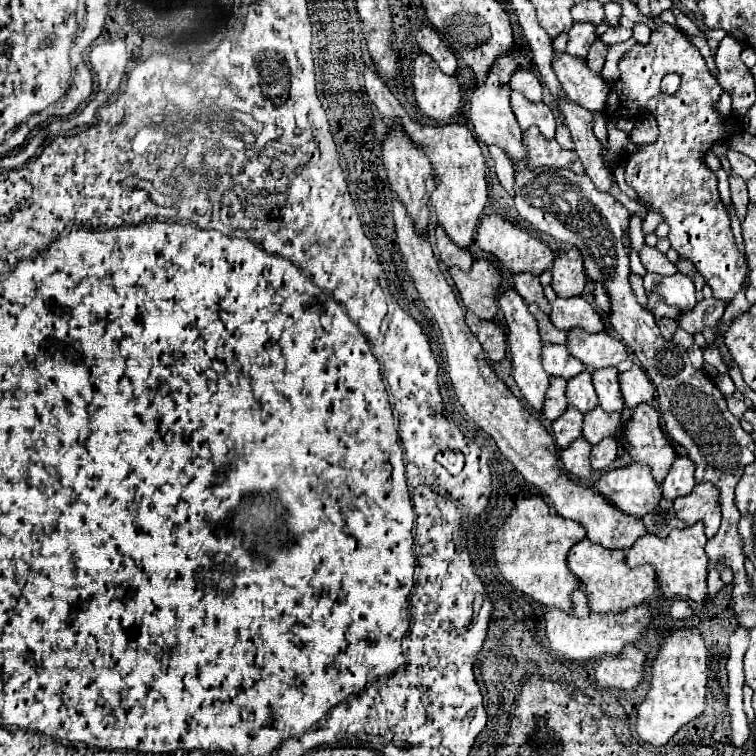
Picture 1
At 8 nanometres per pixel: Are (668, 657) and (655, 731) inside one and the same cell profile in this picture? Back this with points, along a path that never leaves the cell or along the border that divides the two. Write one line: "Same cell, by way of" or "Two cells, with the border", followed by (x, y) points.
Same cell, by way of (658, 692)

